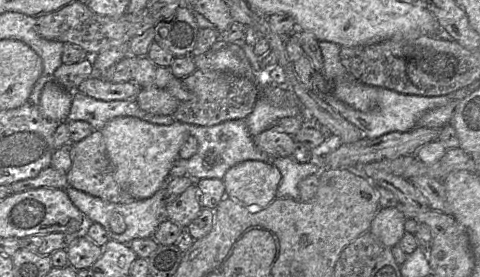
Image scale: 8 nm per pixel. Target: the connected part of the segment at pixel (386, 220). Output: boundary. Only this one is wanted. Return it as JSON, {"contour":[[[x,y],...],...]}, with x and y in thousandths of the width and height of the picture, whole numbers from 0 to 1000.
{"contour":[[[829,747],[792,751],[769,834],[802,888],[819,895],[844,841],[846,780]]]}

